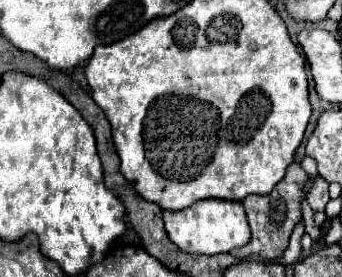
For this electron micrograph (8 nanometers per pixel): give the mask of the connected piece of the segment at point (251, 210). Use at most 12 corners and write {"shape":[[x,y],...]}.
{"shape":[[297,162],[269,196],[247,196],[253,236],[229,254],[281,258],[309,176]]}

